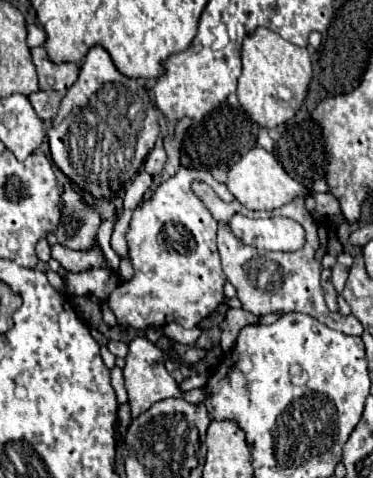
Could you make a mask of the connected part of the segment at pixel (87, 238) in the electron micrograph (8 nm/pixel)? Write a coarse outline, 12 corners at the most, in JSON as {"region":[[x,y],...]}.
{"region":[[67,183],[61,189],[63,247],[97,247],[101,215]]}

